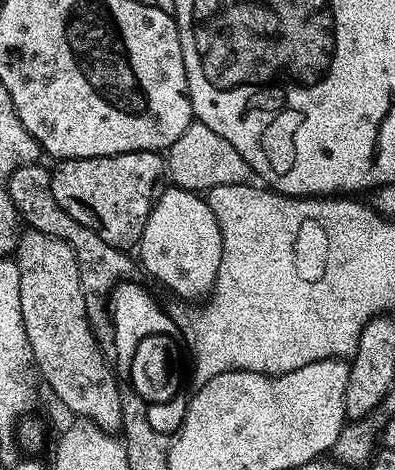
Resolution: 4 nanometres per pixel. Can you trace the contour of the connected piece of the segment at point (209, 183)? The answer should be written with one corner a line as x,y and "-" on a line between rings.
192,121
184,133
165,152
166,174
175,187
195,193
209,193
214,187
231,187
237,183
246,183
251,178
250,166
236,153
220,133
212,133
208,125

